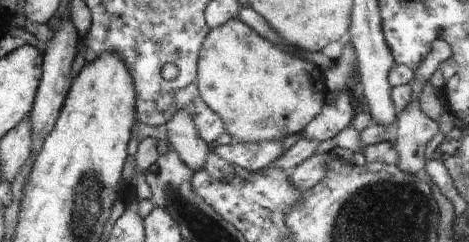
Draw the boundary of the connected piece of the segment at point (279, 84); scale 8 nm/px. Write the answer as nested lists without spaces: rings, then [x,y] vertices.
[[[237,18],[217,29],[210,29],[197,63],[195,84],[201,99],[223,121],[226,133],[239,143],[279,141],[297,135],[320,115],[326,104],[328,90],[324,73],[317,65],[302,58],[301,54],[291,55],[281,51]]]

